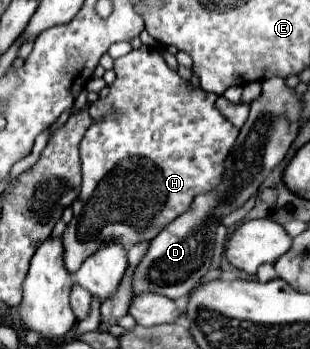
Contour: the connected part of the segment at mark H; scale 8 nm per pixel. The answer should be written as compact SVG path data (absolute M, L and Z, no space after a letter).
M141 45L139 49L115 59L115 73L117 79L111 85L109 95L105 99L97 99L87 109L95 121L109 113L117 113L119 119L115 119L115 125L91 125L79 147L83 185L79 197L71 205L75 217L63 233L65 267L69 273L77 271L87 257L107 243L117 241L127 249L137 243L151 241L171 221L191 209L195 195L215 191L223 181L225 159L239 133L239 129L217 109L217 95L181 79L153 47Z

